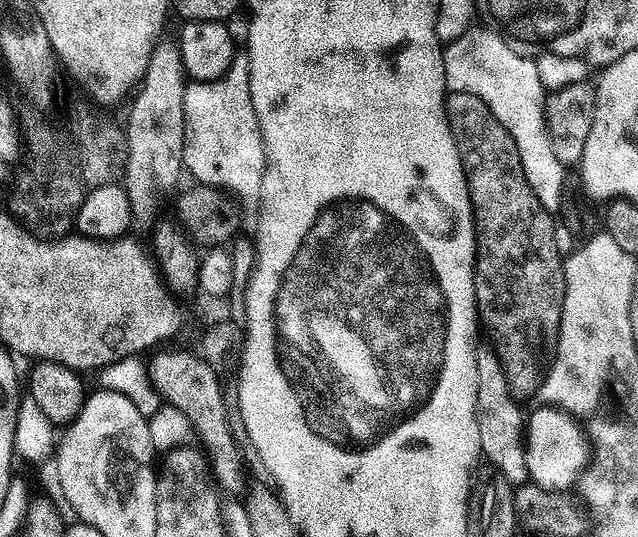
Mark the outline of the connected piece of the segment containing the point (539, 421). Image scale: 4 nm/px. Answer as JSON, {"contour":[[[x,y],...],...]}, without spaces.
{"contour":[[[537,406],[524,425],[525,463],[528,478],[550,491],[564,491],[577,480],[588,460],[588,447],[581,428],[569,414],[550,406]]]}

